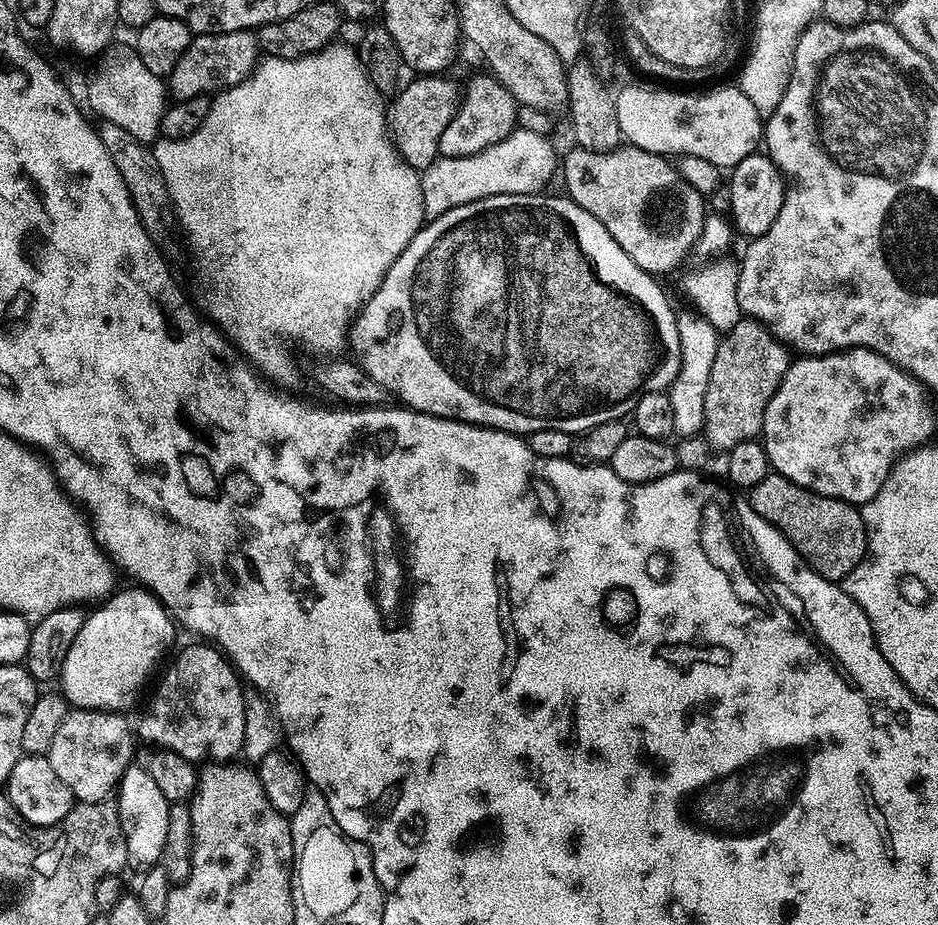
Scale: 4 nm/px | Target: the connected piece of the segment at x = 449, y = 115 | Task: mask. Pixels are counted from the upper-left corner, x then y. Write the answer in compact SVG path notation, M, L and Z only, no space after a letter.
M420 74L401 87L397 96L391 97L390 103L387 105L388 114L388 133L392 135L392 141L396 149L400 151L400 155L410 167L417 170L423 170L432 165L433 160L440 156L440 139L442 138L442 130L446 130L446 126L454 118L454 114L460 108L462 99L461 89L456 89L456 84L452 80L447 80L444 74Z

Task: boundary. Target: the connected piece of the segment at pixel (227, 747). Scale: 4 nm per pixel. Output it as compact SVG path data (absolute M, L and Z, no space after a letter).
M208 642L198 643L200 644L186 645L177 654L176 661L169 666L168 673L161 678L160 685L148 704L148 713L140 720L140 728L138 724L138 736L139 739L141 736L142 739L149 740L149 745L169 748L174 754L189 762L228 762L241 755L245 742L245 685L221 649Z

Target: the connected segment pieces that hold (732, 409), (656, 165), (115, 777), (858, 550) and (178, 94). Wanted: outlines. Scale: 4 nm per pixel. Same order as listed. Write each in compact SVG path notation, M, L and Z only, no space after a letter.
M741 318L729 332L720 336L720 345L714 354L714 366L710 366L710 382L706 390L706 418L703 437L709 449L727 454L738 442L755 440L764 431L764 415L770 398L778 390L790 363L789 349L770 335L768 329L757 320Z
M579 146L573 149L562 160L562 176L564 172L568 199L582 206L582 210L594 214L594 218L598 218L598 222L610 230L614 242L618 242L618 246L622 246L622 250L634 258L642 271L653 274L672 272L691 254L692 248L694 252L700 243L706 200L698 190L694 190L694 186L690 186L690 182L680 177L679 167L671 159L631 146L621 146L610 152L591 152Z
M73 707L62 718L46 755L50 766L54 766L54 774L58 774L58 778L70 786L73 801L102 804L115 793L122 774L134 760L134 728L128 725L126 717L119 711Z
M770 474L758 482L746 496L758 515L770 522L789 540L804 559L822 578L833 582L843 582L864 559L868 550L868 535L860 508L845 500L823 496L806 490L785 476Z
M255 31L205 32L193 35L190 46L166 78L166 88L173 101L208 96L224 91L245 79L258 63L258 45Z

